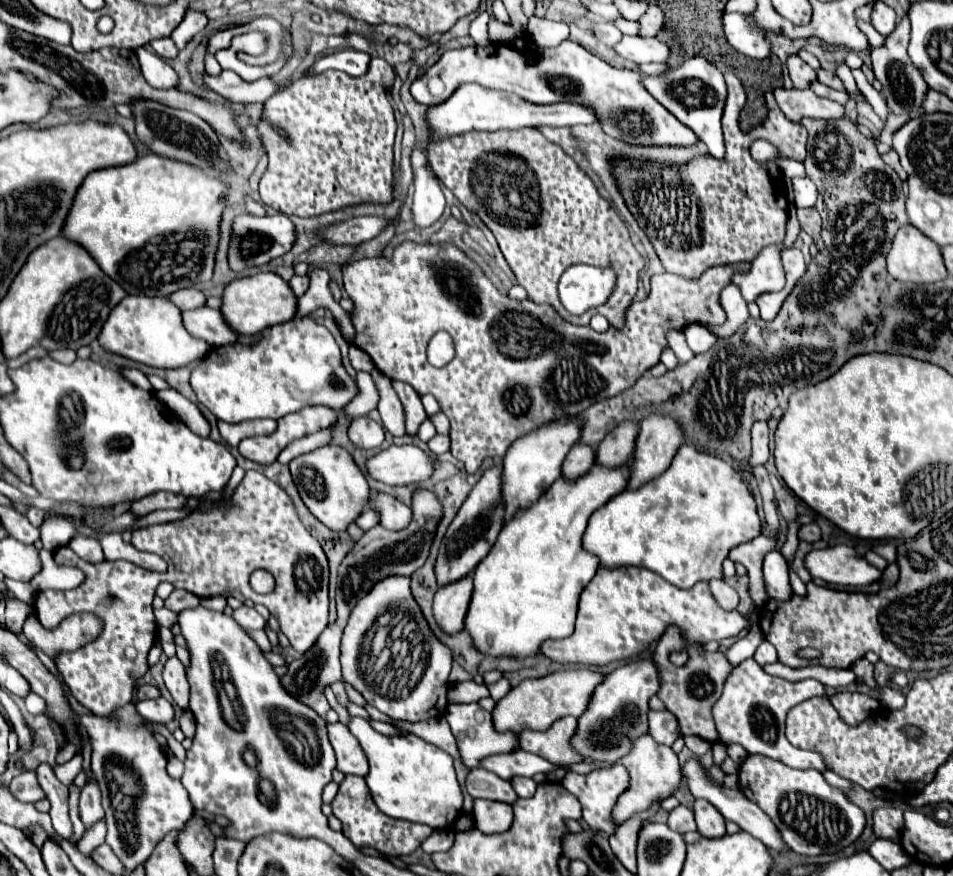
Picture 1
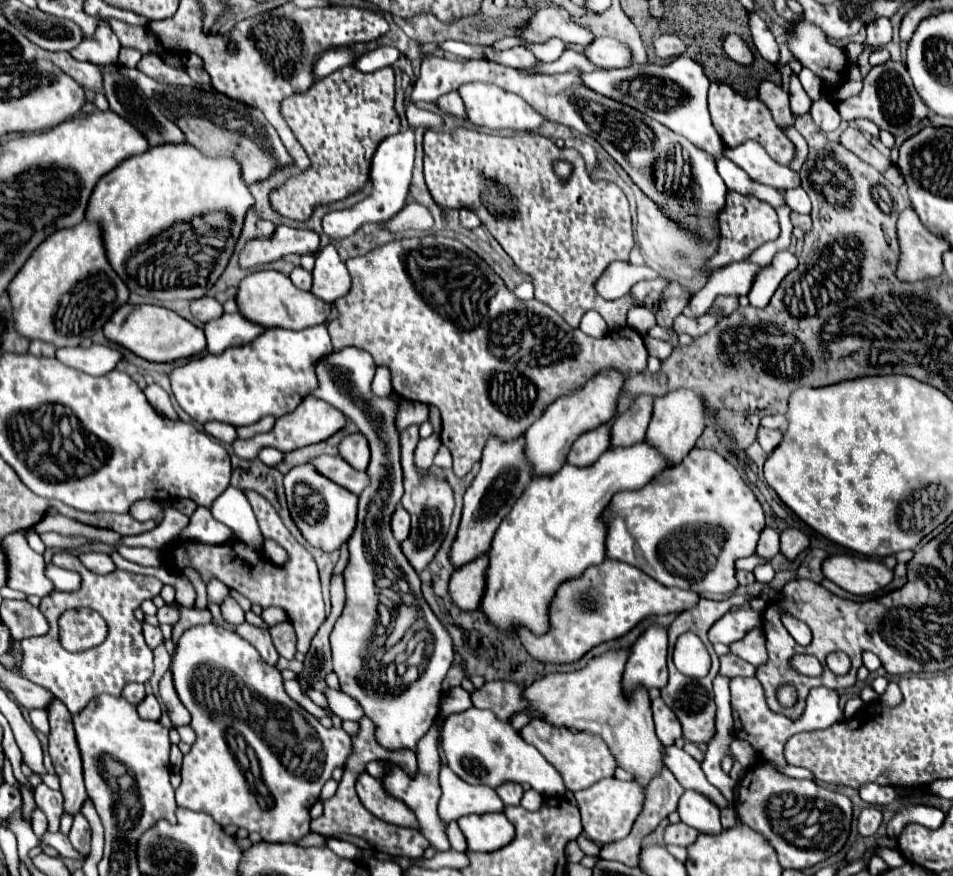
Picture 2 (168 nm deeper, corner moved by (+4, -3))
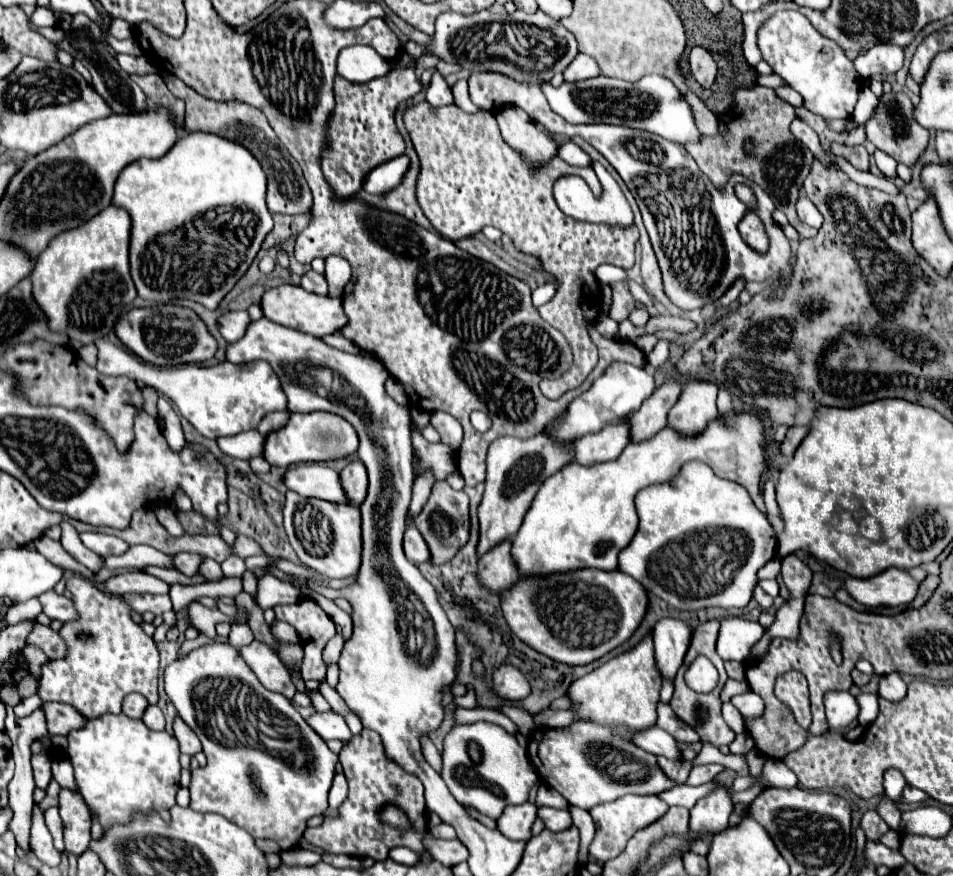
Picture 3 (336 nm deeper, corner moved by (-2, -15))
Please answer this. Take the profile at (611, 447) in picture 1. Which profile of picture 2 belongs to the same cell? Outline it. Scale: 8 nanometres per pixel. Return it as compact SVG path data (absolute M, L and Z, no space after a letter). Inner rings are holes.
M638 396L612 424L612 446L632 446L644 440L652 418L654 396Z

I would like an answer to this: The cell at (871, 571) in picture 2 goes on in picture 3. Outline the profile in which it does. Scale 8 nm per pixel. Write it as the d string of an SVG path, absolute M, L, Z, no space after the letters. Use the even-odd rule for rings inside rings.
M888 568L872 578L854 578L844 580L848 594L864 606L900 606L912 602L918 590L918 582L910 578L906 570Z

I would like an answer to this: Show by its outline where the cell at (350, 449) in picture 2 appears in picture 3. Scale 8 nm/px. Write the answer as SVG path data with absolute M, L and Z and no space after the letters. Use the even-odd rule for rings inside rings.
M352 460L342 472L340 472L340 480L344 484L344 492L348 492L348 498L352 500L352 504L362 504L364 496L368 492L368 474L366 468L360 460Z

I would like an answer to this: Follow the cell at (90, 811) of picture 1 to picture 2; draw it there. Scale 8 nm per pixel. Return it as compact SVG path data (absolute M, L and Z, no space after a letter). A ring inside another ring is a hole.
M82 814L74 816L74 824L72 824L68 838L70 838L74 850L78 850L82 856L90 854L90 826Z

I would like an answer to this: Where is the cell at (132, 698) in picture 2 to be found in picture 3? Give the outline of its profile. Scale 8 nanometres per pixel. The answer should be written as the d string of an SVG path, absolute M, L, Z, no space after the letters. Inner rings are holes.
M128 694L122 704L122 712L130 718L142 718L144 710L148 706L148 700L142 694Z

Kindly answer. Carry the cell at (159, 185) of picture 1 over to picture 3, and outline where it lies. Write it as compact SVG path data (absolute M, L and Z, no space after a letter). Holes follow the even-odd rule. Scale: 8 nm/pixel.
M194 132L194 134L188 134L184 138L180 138L172 150L158 158L158 160L146 160L146 158L140 158L140 160L134 160L132 164L128 164L118 182L116 182L116 188L114 188L114 196L112 196L112 204L118 206L118 208L124 208L132 220L132 230L130 230L130 276L134 280L134 286L138 290L138 296L152 302L154 304L176 304L178 300L194 300L202 306L206 306L208 310L216 310L216 306L220 304L220 300L234 288L234 284L244 276L244 272L248 270L248 266L252 264L256 252L260 250L260 244L264 240L264 236L272 230L272 216L264 204L264 192L266 192L266 176L264 176L264 170L260 168L258 160L254 160L254 156L242 148L240 144L236 142L230 142L230 140L224 140L220 136L212 136L212 134L204 134L204 132Z

